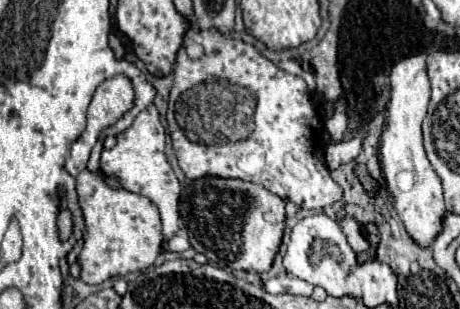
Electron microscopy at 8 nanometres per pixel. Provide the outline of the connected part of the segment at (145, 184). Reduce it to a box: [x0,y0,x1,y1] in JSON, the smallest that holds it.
[101,104,181,240]

